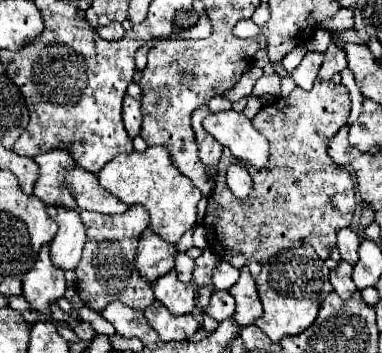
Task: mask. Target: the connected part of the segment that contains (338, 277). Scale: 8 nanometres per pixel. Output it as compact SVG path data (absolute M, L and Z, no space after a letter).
M339 262L339 268L331 272L331 284L333 284L335 292L337 292L343 300L351 298L351 296L357 292L357 286L355 286L351 274L353 274L353 266L347 264L347 262Z

